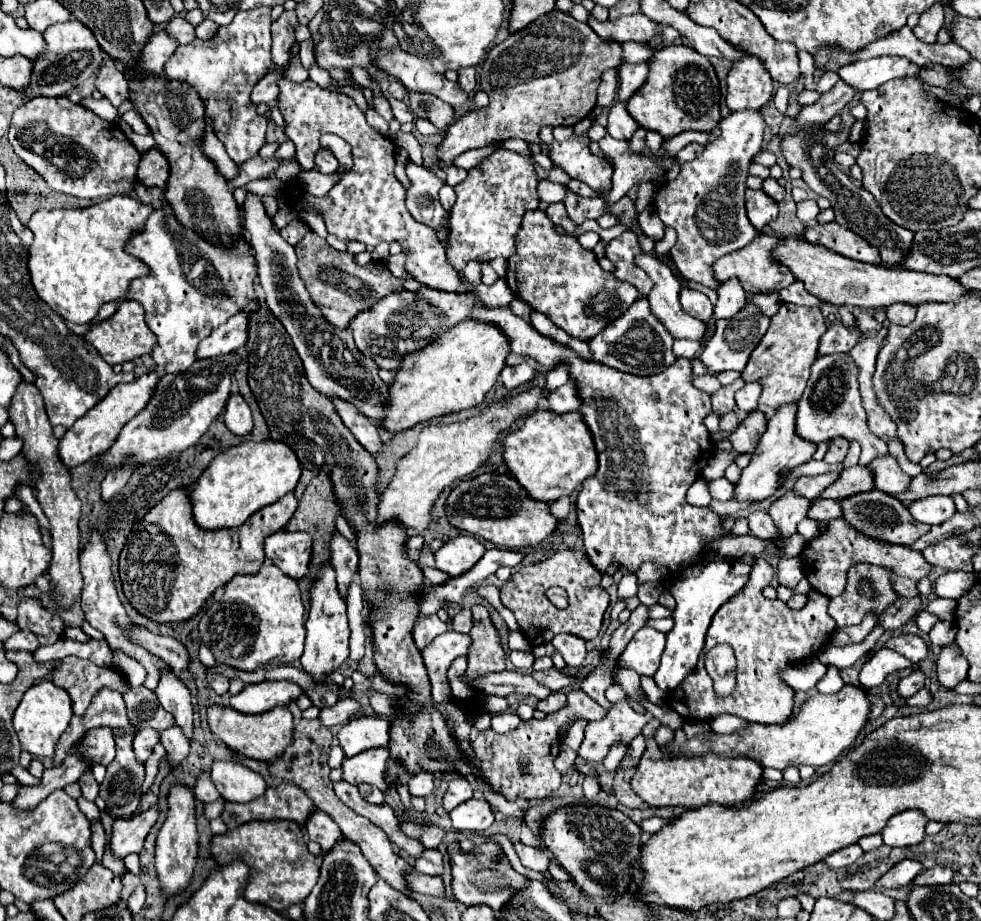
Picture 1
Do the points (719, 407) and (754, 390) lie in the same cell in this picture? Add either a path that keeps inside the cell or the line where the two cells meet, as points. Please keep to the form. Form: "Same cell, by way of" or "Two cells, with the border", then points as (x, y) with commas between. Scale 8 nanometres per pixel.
Two cells, with the border (736, 410), (737, 406), (735, 393), (738, 390), (740, 390), (740, 388), (743, 388), (743, 385), (745, 383)

